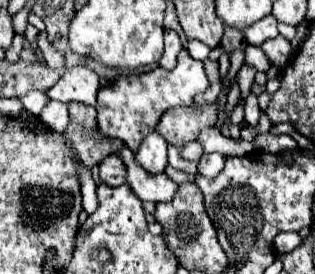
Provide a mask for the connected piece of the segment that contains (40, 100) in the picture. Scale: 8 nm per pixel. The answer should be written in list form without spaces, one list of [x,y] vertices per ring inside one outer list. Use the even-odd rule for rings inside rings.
[[[29,90],[27,94],[23,96],[17,96],[17,100],[23,104],[23,108],[35,116],[39,116],[43,112],[43,108],[51,102],[51,98],[47,98],[45,92],[39,92],[39,90]]]

